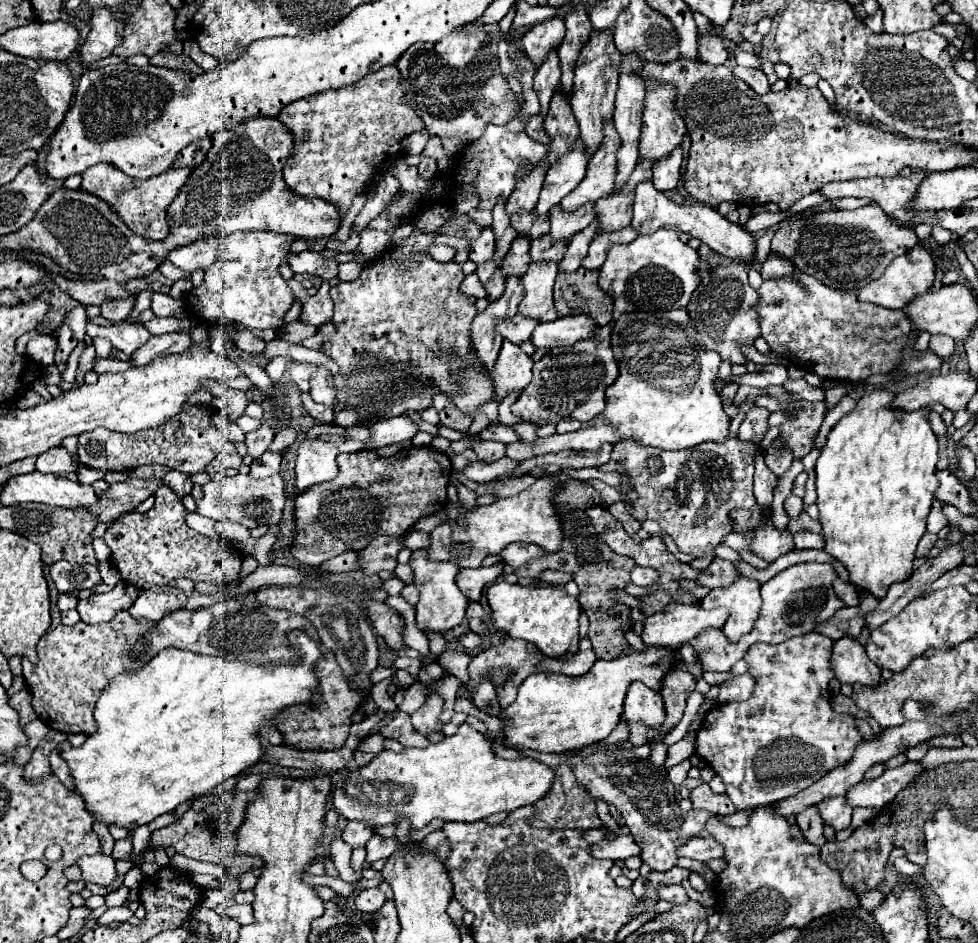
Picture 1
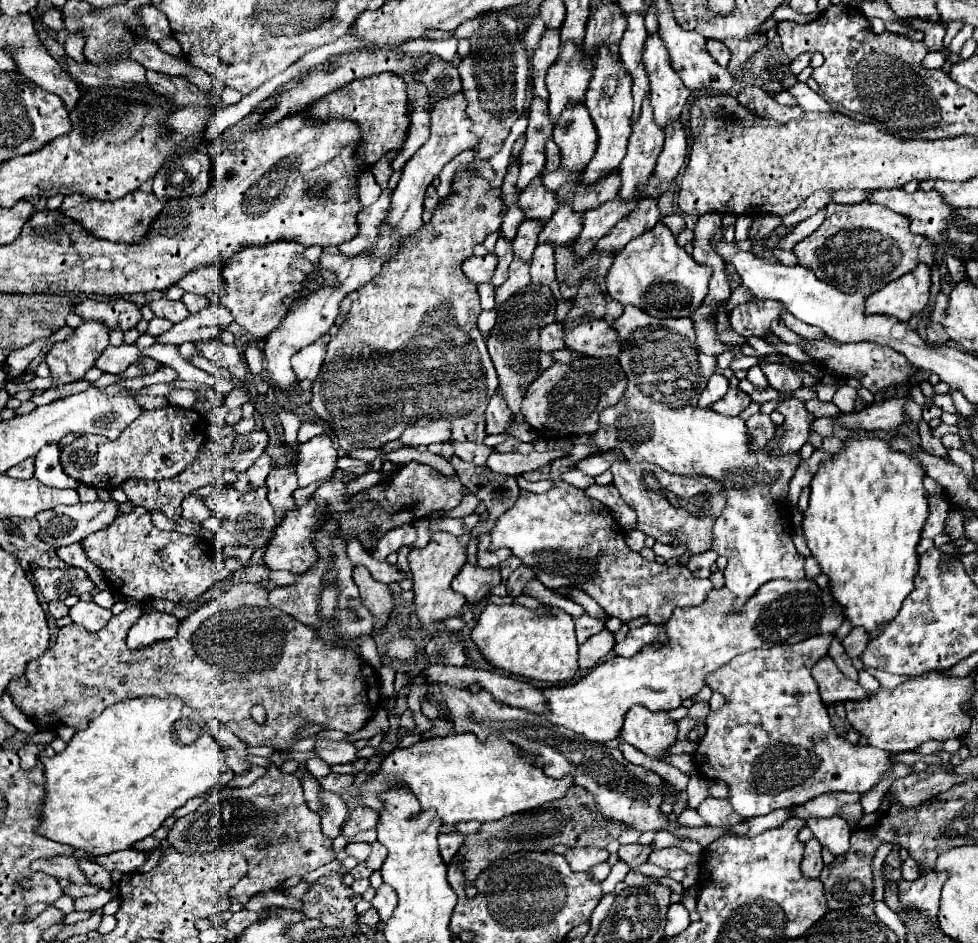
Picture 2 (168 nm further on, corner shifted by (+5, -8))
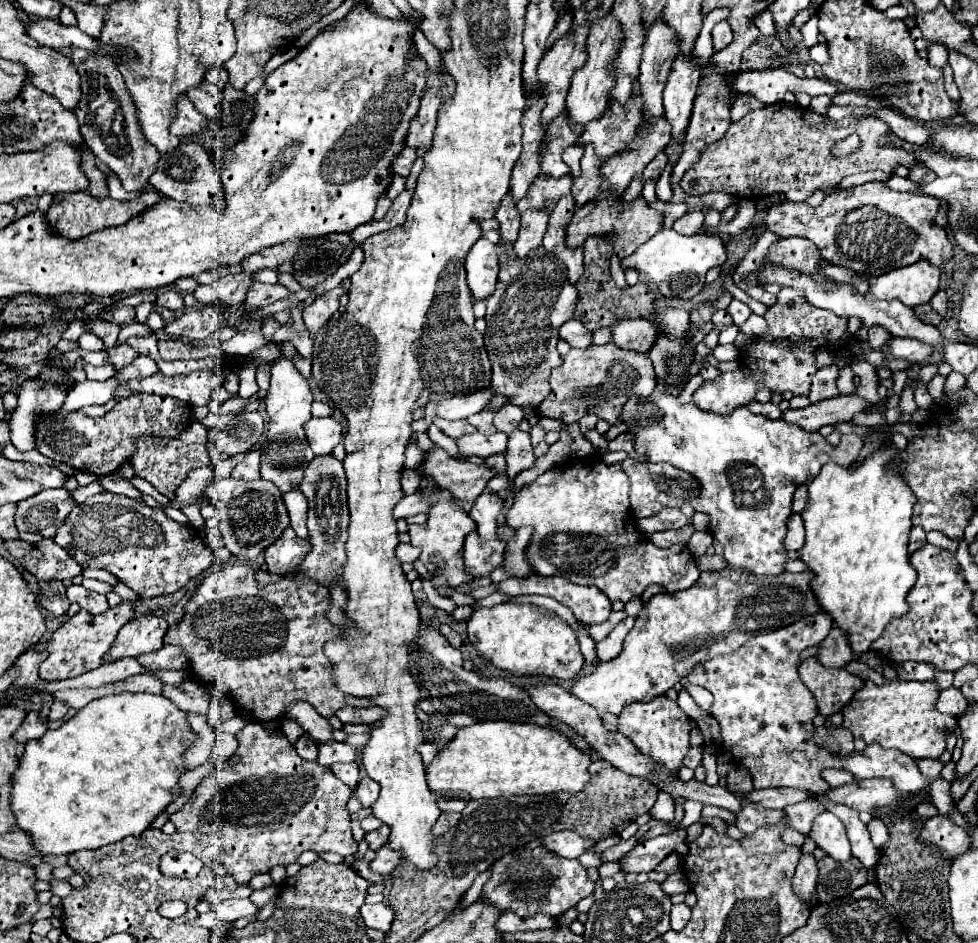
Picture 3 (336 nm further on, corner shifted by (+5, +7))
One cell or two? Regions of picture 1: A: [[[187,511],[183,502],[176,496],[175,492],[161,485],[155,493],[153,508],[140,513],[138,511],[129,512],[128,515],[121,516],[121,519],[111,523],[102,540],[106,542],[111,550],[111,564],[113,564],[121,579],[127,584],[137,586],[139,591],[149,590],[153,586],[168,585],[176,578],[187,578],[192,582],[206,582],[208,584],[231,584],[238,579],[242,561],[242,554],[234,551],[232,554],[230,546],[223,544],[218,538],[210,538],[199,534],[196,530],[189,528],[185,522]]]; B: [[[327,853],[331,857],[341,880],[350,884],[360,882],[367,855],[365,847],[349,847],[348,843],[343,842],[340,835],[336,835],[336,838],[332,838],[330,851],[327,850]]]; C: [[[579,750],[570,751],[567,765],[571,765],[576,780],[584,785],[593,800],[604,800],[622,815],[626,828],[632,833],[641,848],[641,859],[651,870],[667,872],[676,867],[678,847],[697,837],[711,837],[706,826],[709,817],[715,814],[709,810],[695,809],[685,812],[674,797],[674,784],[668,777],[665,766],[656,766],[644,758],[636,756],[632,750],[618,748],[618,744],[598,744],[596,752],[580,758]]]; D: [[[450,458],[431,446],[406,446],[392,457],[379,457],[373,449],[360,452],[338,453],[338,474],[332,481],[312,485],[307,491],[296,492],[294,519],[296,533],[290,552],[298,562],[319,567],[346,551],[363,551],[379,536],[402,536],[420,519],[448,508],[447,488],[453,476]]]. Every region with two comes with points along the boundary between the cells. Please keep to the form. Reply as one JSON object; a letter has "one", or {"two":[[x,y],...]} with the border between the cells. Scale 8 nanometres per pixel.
{"A":"one","B":{"two":[[353,847],[350,854],[350,864],[360,875]]},"C":"one","D":"one"}

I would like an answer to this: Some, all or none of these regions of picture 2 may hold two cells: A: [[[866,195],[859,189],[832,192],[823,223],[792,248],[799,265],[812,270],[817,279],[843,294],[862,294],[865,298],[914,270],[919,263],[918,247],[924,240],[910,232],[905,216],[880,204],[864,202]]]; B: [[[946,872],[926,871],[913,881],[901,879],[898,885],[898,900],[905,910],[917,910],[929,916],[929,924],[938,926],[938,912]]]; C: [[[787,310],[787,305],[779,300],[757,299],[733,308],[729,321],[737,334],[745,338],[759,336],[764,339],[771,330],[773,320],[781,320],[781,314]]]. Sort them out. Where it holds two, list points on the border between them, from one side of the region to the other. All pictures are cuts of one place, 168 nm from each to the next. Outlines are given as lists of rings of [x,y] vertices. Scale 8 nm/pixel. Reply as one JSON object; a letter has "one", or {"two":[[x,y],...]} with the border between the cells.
{"A":{"two":[[831,201],[840,204],[864,202]]},"B":"one","C":"one"}

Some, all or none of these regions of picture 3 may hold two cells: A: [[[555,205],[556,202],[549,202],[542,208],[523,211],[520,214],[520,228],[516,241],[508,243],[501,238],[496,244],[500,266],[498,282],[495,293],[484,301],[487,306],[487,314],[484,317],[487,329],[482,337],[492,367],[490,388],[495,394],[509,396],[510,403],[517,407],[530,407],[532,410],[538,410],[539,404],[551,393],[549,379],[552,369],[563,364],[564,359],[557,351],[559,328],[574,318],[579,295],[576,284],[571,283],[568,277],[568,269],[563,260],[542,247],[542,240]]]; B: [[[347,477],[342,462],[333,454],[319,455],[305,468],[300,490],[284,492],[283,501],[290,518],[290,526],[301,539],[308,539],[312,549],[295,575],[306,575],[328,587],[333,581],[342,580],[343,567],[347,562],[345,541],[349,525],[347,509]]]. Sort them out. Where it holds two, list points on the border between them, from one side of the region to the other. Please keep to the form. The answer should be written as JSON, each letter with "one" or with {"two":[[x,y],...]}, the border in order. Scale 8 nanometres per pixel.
{"A":{"two":[[513,243],[513,250],[520,257],[525,257],[534,247],[541,246]]},"B":{"two":[[299,490],[307,501],[305,524],[308,538]]}}

